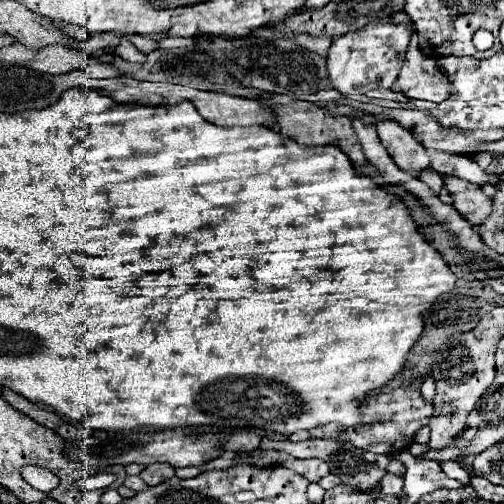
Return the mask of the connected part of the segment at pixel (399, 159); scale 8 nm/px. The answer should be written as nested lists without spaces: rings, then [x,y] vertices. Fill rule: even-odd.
[[[377,120],[377,134],[389,156],[401,170],[425,170],[429,168],[429,156],[425,148],[395,120]]]

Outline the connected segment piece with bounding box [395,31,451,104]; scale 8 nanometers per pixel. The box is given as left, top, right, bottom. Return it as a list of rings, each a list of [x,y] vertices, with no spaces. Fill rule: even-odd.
[[[414,31],[409,40],[407,58],[395,82],[395,90],[407,94],[407,98],[429,100],[429,102],[443,102],[451,94],[449,78],[437,68],[435,60],[421,54],[417,46],[417,33]]]

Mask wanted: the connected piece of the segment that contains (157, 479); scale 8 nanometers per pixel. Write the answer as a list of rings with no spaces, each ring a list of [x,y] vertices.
[[[149,464],[141,474],[139,478],[147,484],[147,486],[157,486],[161,482],[165,482],[167,478],[173,478],[175,476],[175,468],[169,466],[169,464]]]

